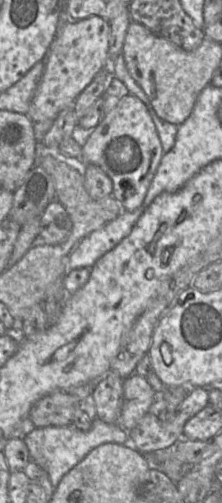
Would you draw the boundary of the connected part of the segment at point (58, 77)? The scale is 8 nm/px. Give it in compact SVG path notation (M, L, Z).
M90 16L88 18L77 20L77 21L68 21L64 24L64 26L61 29L59 29L59 31L58 31L58 23L57 23L57 35L56 35L55 39L53 40L53 42L49 48L49 51L47 53L47 56L45 58L45 68L44 68L42 77L39 81L39 84L37 86L37 89L35 91L35 94L32 98L29 111L27 113L27 115L29 116L29 118L32 121L35 138L38 143L42 143L42 140L43 140L45 134L51 128L53 122L55 121L55 119L57 118L59 113L65 109L73 108L74 101L76 100L78 95L91 83L91 81L96 76L97 73L102 71L104 68L107 68L108 53L109 53L109 36L110 36L109 22L99 16Z

